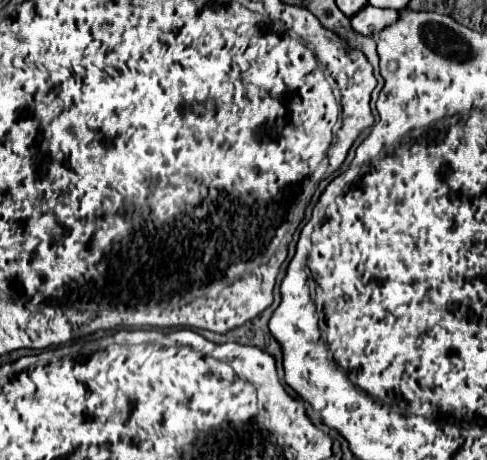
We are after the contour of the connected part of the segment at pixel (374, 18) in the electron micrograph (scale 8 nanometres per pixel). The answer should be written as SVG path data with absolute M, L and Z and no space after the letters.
M366 4L350 20L352 20L352 28L356 32L360 32L364 36L376 36L380 32L380 28L384 28L384 24L390 24L392 20L396 20L396 16L398 16L398 12Z

